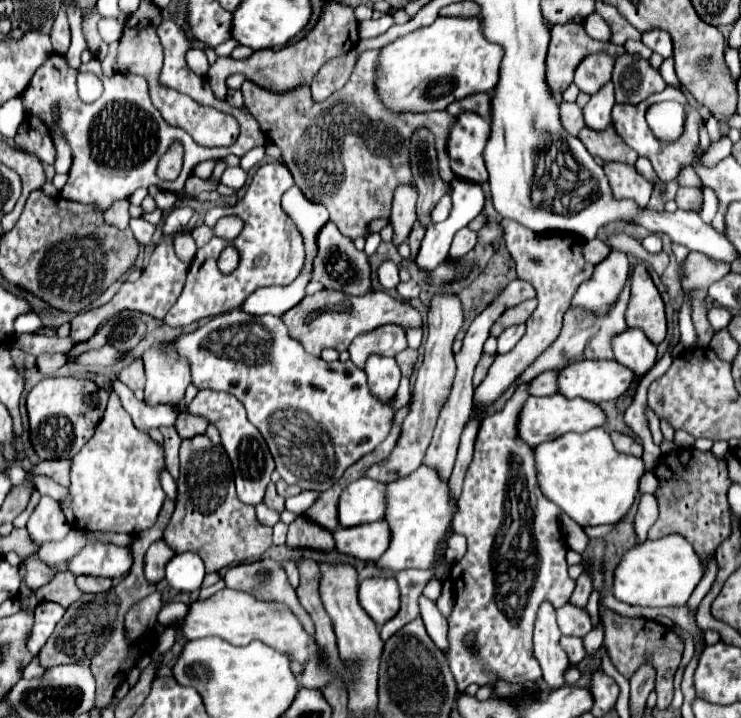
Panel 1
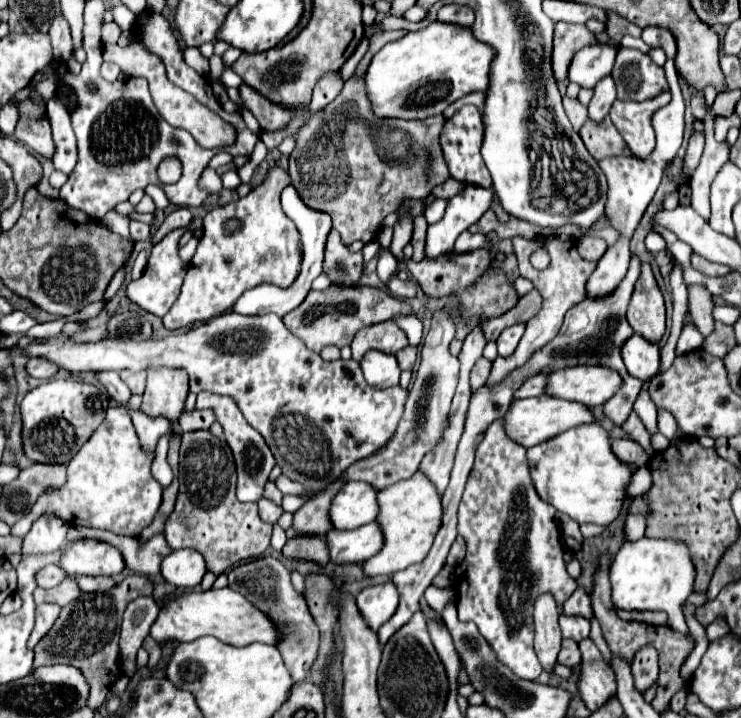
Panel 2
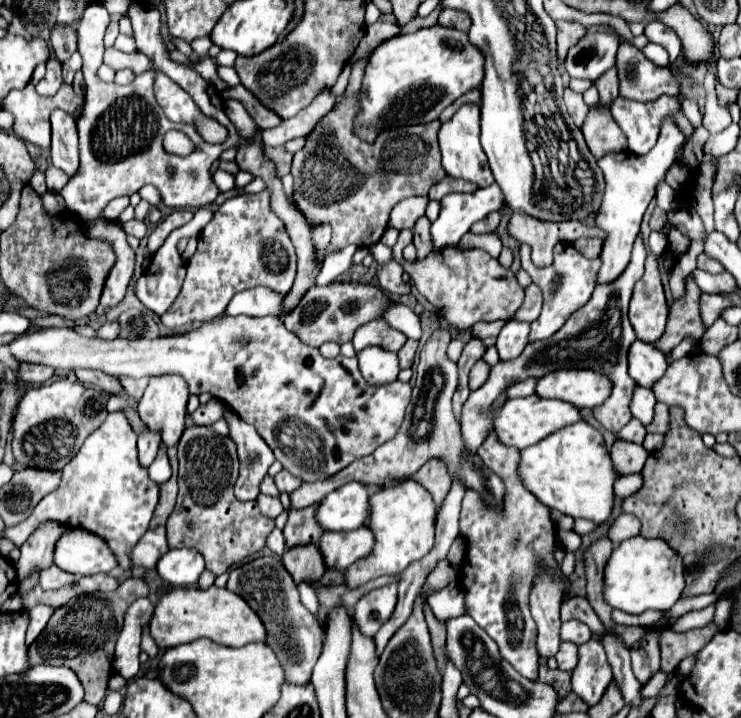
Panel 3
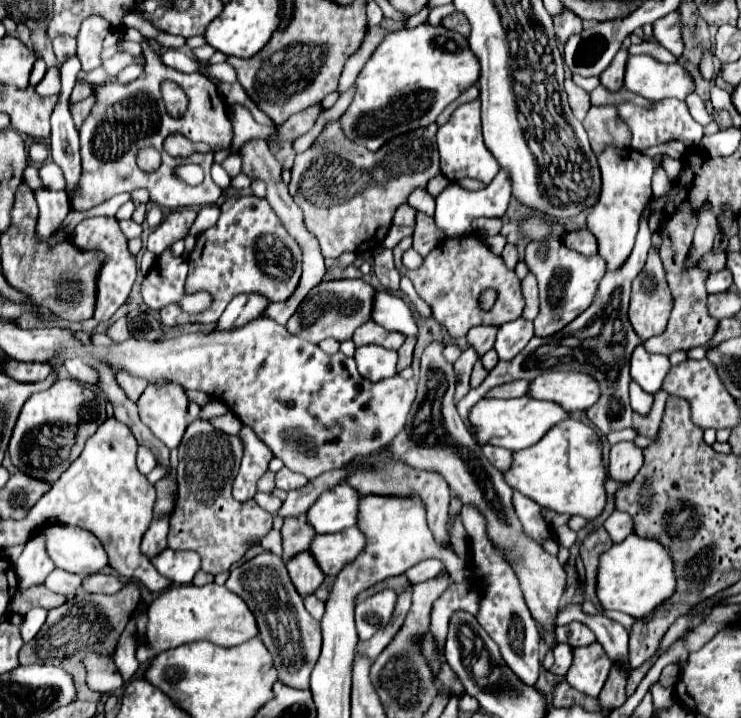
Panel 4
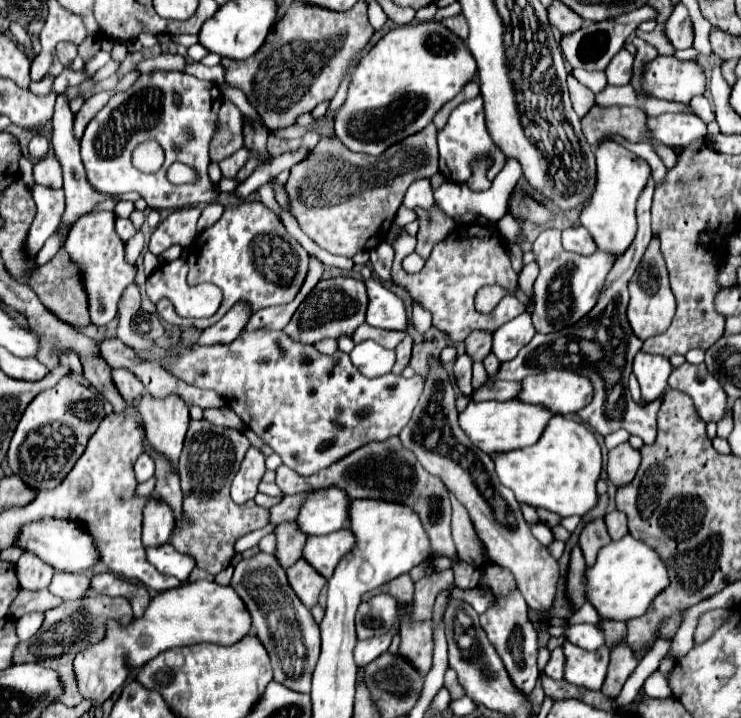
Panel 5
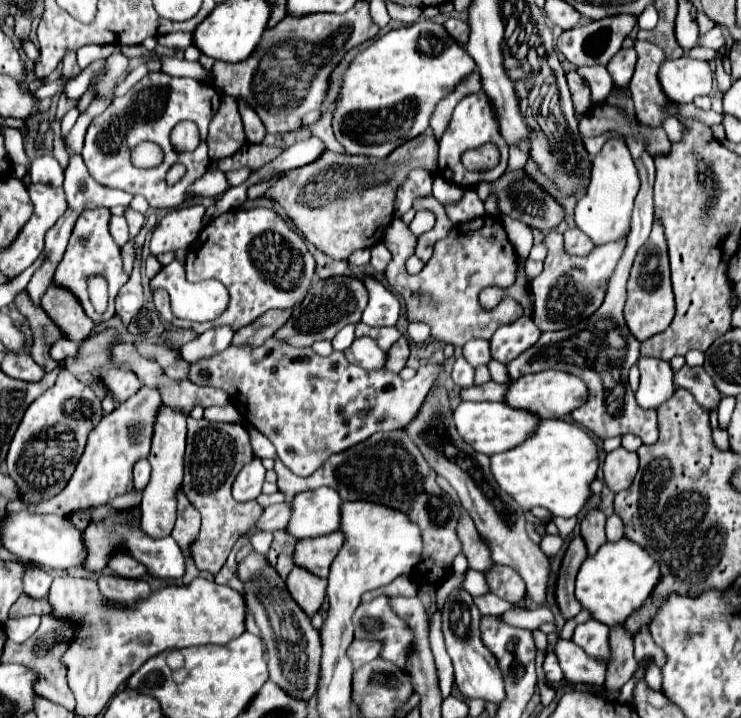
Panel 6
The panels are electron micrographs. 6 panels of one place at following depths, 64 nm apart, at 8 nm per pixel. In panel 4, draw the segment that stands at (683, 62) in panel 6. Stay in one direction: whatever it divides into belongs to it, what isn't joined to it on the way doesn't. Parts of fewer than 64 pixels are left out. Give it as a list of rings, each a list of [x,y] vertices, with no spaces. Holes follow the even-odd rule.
[[[630,56],[624,86],[648,100],[686,100],[696,84],[682,64],[664,64],[652,56]]]

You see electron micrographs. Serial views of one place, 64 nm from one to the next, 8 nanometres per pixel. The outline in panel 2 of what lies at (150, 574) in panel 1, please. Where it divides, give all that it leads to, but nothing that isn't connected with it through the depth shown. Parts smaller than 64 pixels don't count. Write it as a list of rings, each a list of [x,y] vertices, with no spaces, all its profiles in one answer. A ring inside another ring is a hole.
[[[70,525],[67,532],[68,540],[78,538],[94,538],[106,540],[120,548],[126,568],[140,574],[158,574],[160,572],[160,560],[170,552],[164,534],[156,534],[146,542],[140,542],[136,538],[124,538],[108,531]]]

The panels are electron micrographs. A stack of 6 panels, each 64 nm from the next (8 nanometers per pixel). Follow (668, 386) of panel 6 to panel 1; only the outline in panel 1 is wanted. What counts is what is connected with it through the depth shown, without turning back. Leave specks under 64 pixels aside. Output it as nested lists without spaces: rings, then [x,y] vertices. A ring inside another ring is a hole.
[[[628,328],[612,340],[616,360],[630,368],[636,378],[642,378],[656,364],[656,346],[638,328]]]

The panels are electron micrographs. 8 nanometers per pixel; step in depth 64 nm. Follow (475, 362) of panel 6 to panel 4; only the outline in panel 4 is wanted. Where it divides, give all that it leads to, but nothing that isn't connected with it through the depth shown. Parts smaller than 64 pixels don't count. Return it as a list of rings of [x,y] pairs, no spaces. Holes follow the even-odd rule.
[[[476,326],[466,334],[466,340],[470,344],[470,348],[476,350],[478,356],[484,356],[492,346],[494,346],[494,338],[496,338],[496,326],[488,328],[488,326]]]

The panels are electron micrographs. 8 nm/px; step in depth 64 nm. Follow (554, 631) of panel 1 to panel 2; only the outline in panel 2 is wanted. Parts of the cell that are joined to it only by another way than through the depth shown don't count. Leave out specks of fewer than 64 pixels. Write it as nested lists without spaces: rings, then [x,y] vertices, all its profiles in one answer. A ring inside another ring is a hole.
[[[540,594],[534,600],[532,618],[534,618],[534,630],[536,630],[536,638],[534,638],[536,656],[542,668],[552,672],[556,664],[556,656],[560,652],[560,642],[562,642],[560,626],[558,626],[560,608],[552,594]]]

